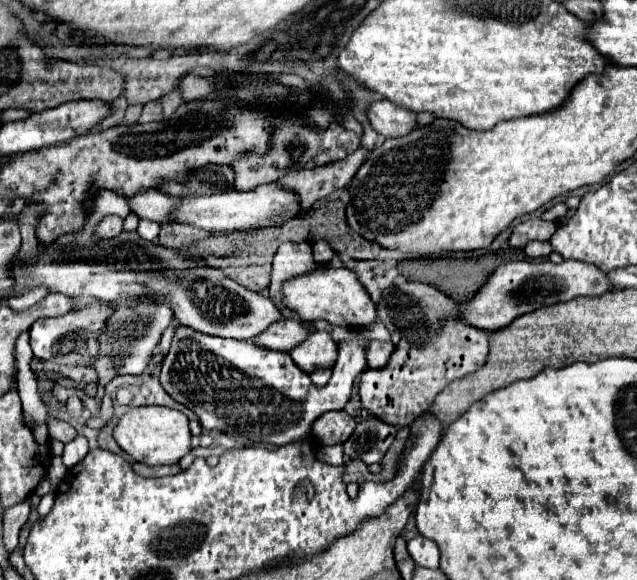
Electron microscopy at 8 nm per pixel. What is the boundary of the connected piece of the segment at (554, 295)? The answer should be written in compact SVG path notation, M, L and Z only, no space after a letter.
M511 261L499 265L485 287L473 299L461 305L461 315L473 327L497 331L501 327L507 327L513 319L539 307L571 301L581 295L603 295L609 291L615 289L611 287L611 283L607 283L607 275L589 263L563 261L555 265L551 261Z

